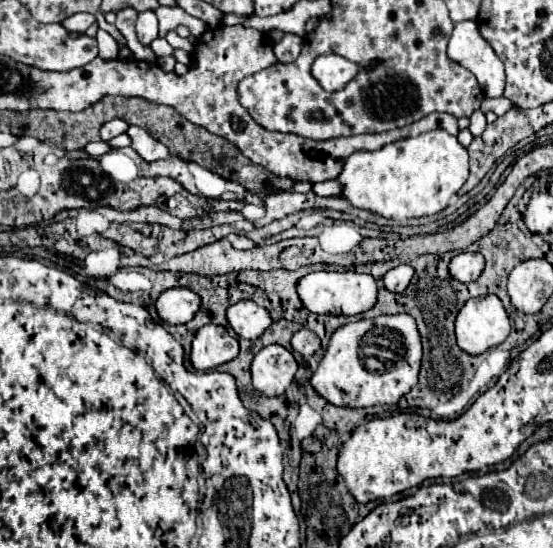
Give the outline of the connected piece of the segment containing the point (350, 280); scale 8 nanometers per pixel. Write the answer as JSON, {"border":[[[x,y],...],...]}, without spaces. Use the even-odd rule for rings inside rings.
{"border":[[[342,271],[342,273],[310,273],[298,281],[298,295],[306,309],[316,315],[360,315],[376,305],[376,279],[368,273],[356,271]]]}

